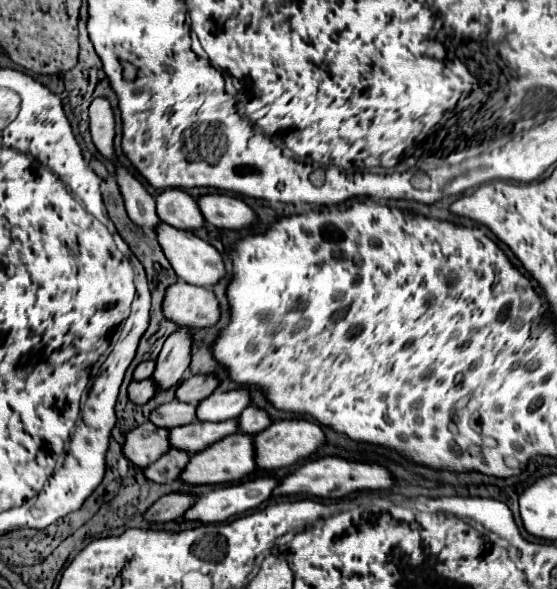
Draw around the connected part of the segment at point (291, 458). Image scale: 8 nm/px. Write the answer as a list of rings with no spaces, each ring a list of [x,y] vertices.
[[[292,418],[292,420],[278,420],[278,422],[270,424],[264,432],[258,432],[254,436],[256,464],[262,470],[284,468],[284,466],[290,466],[290,464],[294,464],[294,462],[298,462],[302,458],[308,458],[324,442],[326,442],[326,434],[324,434],[324,430],[316,422],[296,420],[296,418]]]

